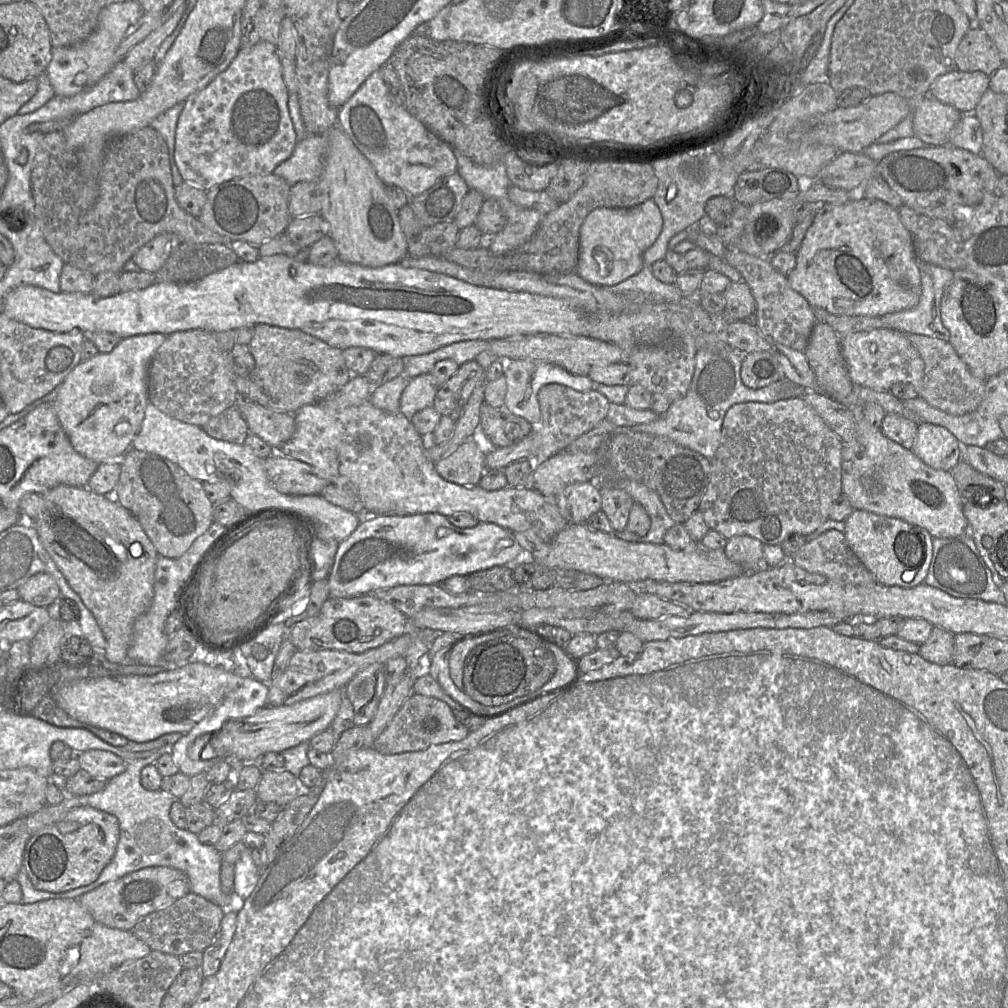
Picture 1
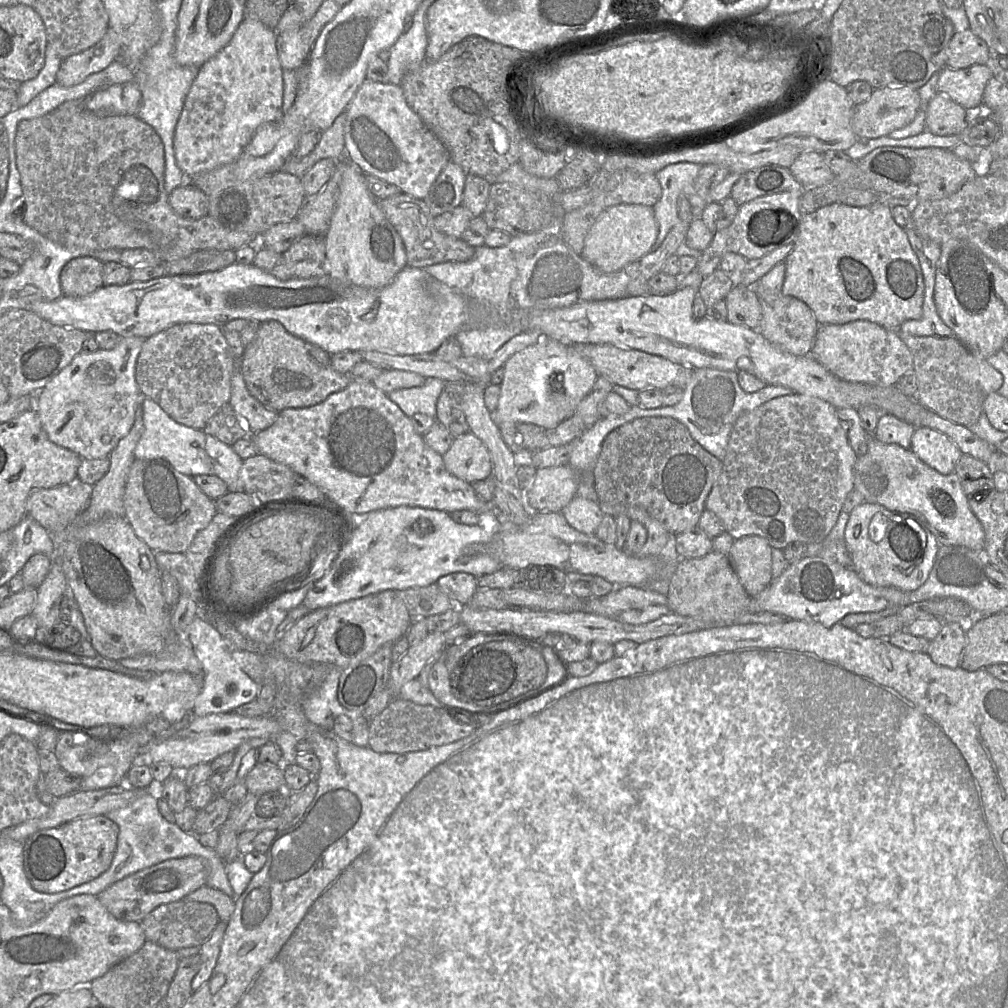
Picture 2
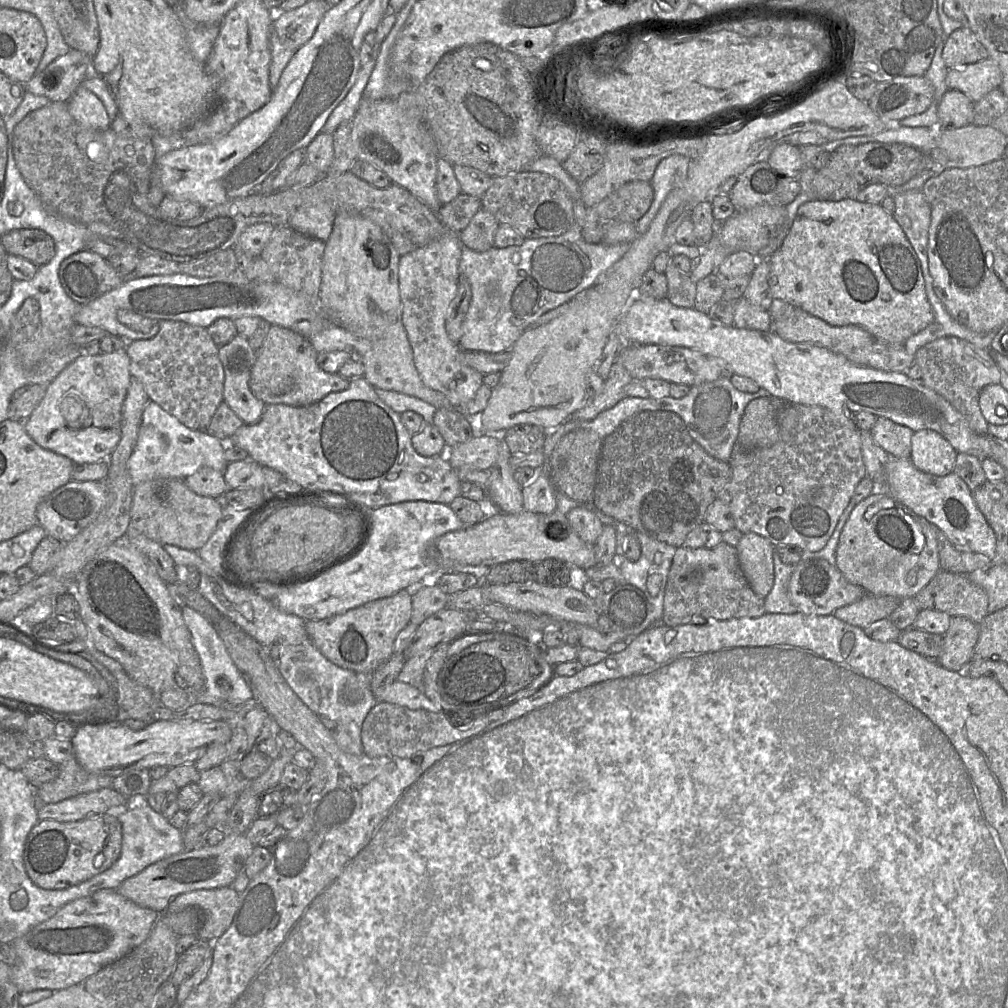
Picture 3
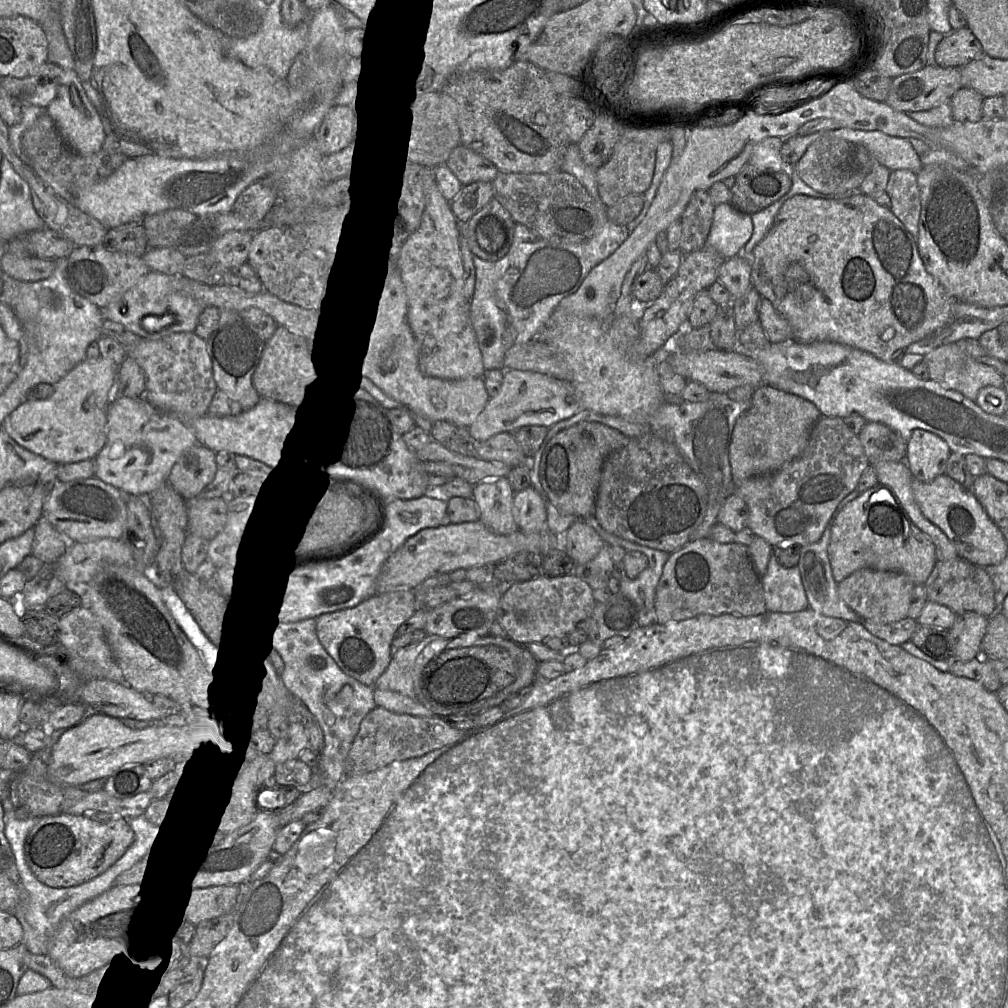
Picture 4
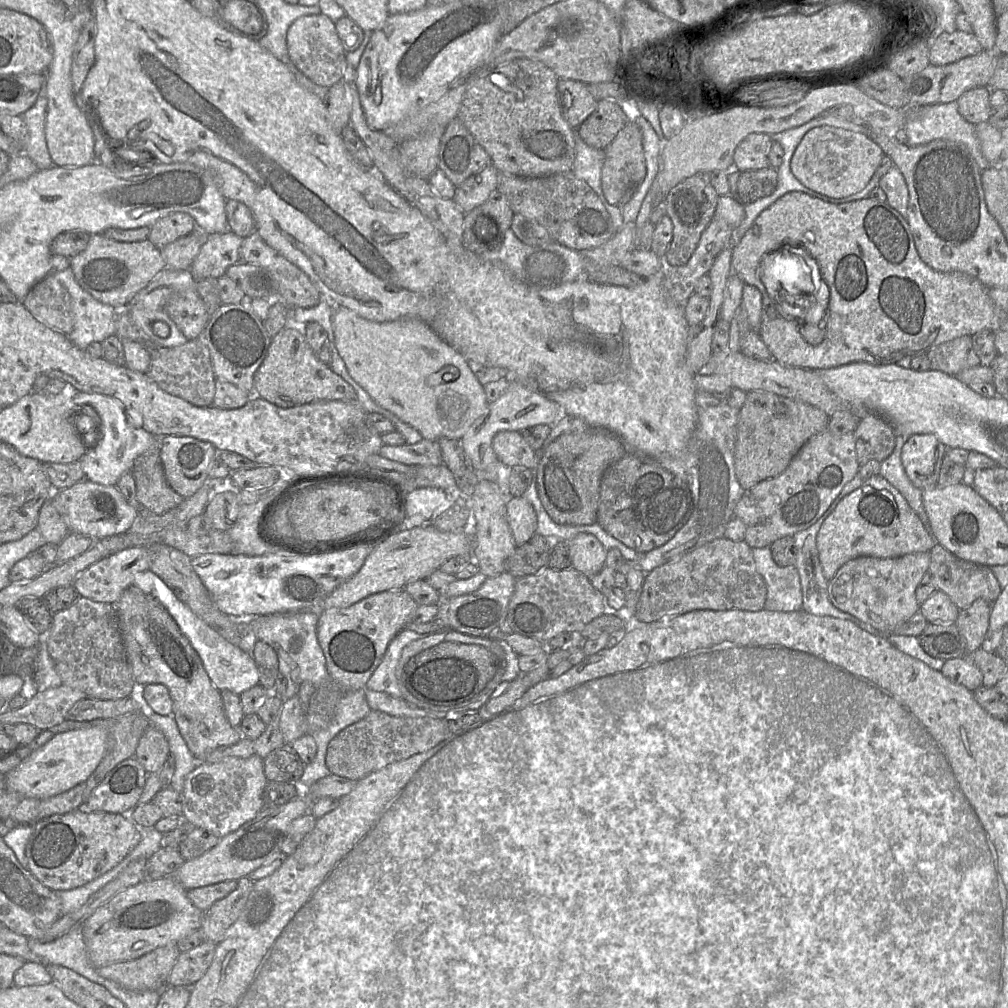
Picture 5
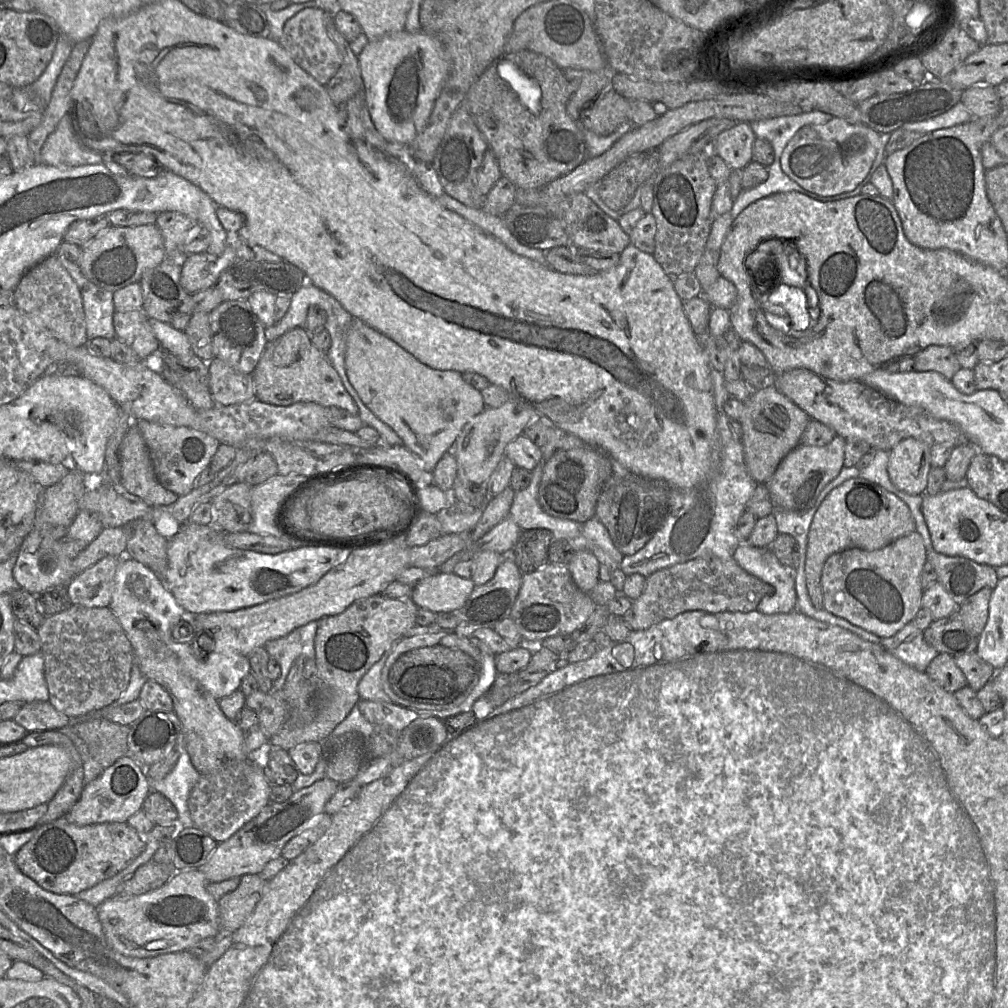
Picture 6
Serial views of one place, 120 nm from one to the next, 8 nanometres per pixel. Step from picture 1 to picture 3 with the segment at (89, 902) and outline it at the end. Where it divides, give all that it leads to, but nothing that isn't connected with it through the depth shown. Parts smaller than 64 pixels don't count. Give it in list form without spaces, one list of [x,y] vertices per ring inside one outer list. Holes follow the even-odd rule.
[[[226,834],[225,838],[215,846],[183,851],[146,867],[137,875],[123,881],[117,890],[137,905],[160,913],[165,911],[168,904],[181,894],[200,889],[230,886],[244,868],[254,847],[246,834]]]

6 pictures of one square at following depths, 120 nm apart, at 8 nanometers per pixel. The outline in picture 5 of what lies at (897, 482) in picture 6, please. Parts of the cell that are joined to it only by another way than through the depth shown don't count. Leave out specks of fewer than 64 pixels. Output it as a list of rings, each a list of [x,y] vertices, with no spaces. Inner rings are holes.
[[[916,434],[905,440],[901,462],[912,485],[920,490],[937,486],[948,448],[932,434]]]

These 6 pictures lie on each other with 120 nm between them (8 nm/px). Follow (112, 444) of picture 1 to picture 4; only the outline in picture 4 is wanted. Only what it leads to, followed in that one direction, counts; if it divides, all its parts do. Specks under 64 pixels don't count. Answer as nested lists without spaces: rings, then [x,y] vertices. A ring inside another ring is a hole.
[[[102,357],[85,359],[54,385],[50,397],[26,399],[6,417],[2,427],[20,446],[57,464],[94,460],[107,441],[107,409],[116,389],[118,367]]]

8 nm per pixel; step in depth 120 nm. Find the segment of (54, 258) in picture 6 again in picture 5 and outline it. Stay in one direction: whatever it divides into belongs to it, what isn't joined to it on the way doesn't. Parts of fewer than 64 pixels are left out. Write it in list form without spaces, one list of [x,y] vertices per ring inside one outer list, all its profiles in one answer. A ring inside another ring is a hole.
[[[52,273],[34,285],[22,303],[46,326],[67,336],[72,332],[75,319],[71,296]]]

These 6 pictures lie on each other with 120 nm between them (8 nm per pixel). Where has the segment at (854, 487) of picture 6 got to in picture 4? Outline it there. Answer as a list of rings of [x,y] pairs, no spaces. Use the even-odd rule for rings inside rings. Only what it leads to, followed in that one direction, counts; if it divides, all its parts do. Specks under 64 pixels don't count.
[[[879,483],[839,512],[833,522],[828,556],[836,583],[857,570],[871,569],[901,573],[915,585],[925,585],[937,562],[933,542],[910,520],[893,491]]]

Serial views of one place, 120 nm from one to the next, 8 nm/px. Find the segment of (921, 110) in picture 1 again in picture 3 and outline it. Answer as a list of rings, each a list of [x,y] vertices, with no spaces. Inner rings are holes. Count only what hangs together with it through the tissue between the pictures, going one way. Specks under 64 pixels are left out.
[[[948,89],[938,106],[941,128],[960,128],[973,122],[974,102],[956,89]]]

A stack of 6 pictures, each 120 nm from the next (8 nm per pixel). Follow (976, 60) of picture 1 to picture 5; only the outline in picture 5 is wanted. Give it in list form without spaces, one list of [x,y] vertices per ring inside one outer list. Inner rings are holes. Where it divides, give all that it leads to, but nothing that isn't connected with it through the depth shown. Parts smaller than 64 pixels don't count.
[[[958,29],[952,33],[943,32],[929,48],[929,63],[943,66],[979,54],[982,50],[982,45],[973,32]]]

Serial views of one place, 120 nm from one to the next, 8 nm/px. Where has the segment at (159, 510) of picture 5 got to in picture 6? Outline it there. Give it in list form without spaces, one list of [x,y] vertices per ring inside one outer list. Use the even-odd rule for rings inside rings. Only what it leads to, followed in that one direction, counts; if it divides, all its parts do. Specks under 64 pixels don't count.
[[[135,423],[128,429],[121,442],[120,465],[121,486],[148,505],[152,507],[166,506],[178,499],[178,495],[165,489],[157,480],[148,447]]]

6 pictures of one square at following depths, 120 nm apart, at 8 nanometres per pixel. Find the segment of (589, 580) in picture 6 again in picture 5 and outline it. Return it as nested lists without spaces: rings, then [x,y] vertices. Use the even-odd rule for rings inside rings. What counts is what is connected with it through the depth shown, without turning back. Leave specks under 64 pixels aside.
[[[580,533],[568,542],[571,567],[590,578],[605,566],[607,550],[593,535]]]

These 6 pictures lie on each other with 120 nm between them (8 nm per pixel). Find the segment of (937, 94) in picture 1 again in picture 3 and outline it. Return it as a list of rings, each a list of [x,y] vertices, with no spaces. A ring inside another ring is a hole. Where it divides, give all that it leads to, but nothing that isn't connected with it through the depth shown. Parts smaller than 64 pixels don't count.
[[[985,58],[967,66],[949,69],[945,81],[948,89],[959,90],[976,103],[991,90],[1000,87],[1002,74],[992,59]]]

